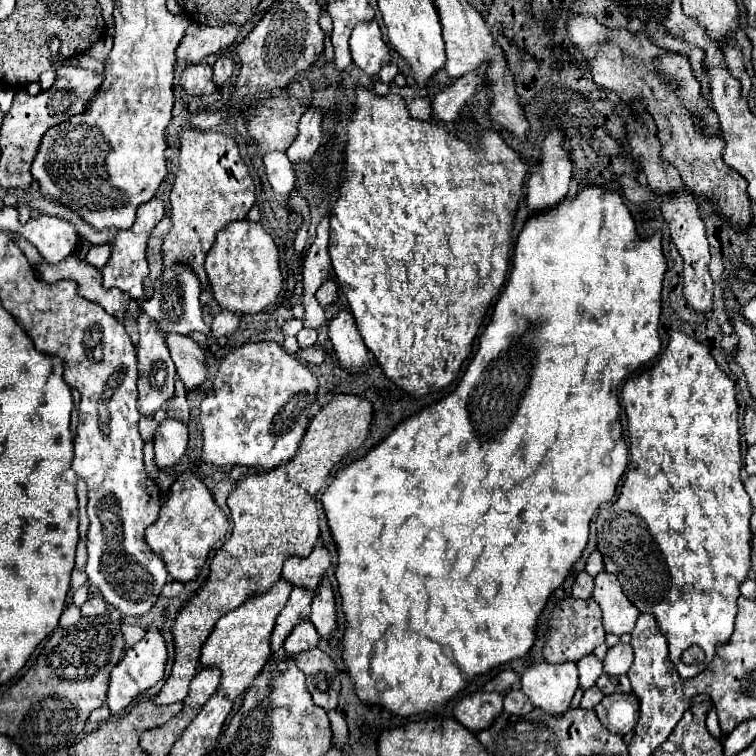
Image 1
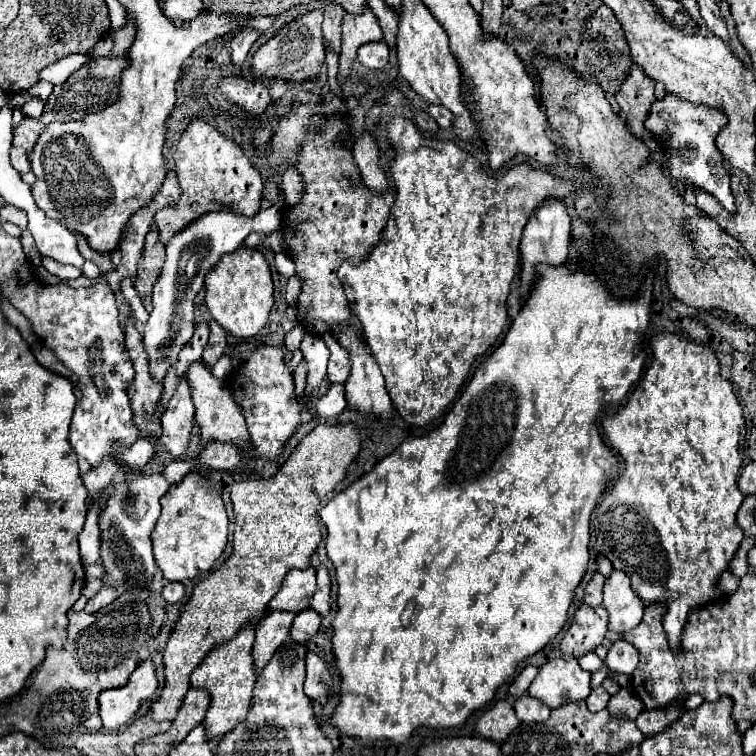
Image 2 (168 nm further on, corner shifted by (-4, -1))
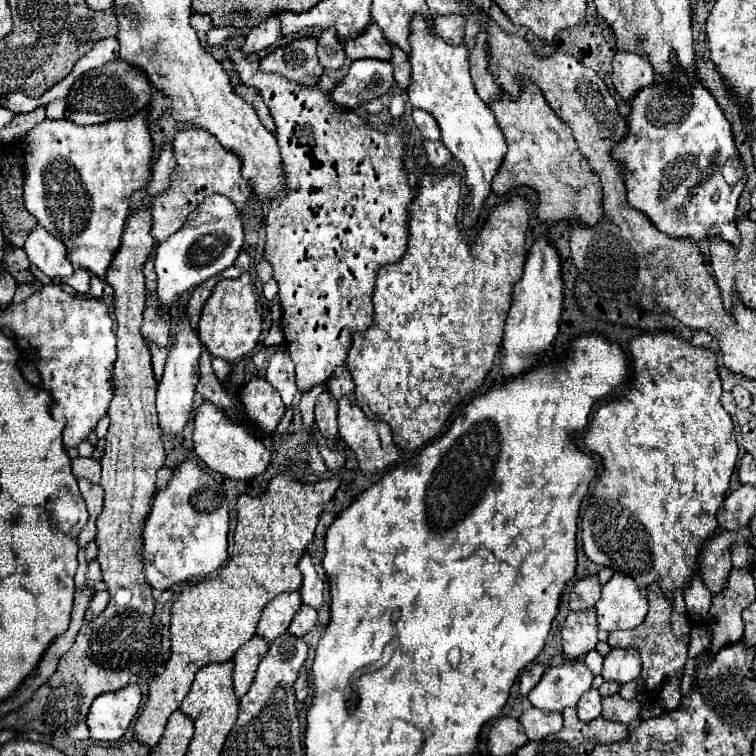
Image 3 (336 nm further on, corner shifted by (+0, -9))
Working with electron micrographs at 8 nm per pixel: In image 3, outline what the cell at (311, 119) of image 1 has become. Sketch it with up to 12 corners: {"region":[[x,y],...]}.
{"region":[[374,21],[358,37],[344,41],[352,61],[390,59],[390,43]]}

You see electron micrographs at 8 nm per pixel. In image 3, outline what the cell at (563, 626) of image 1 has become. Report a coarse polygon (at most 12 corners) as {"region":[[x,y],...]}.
{"region":[[596,609],[570,613],[562,629],[568,659],[596,647]]}

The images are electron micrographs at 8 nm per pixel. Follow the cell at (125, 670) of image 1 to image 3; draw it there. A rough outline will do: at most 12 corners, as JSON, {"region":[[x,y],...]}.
{"region":[[138,685],[98,695],[86,725],[118,741],[142,703]]}

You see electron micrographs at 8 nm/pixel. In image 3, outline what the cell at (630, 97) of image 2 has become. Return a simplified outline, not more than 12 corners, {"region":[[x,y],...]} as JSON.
{"region":[[616,51],[614,89],[630,103],[654,69],[640,55]]}

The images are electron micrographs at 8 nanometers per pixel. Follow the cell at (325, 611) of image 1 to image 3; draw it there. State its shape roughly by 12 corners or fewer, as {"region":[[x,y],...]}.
{"region":[[306,553],[298,569],[304,575],[302,601],[320,609],[324,583]]}

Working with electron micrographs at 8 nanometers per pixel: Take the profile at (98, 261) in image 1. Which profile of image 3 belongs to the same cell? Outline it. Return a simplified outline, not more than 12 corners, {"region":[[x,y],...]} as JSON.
{"region":[[76,269],[72,277],[66,277],[72,289],[80,295],[88,291],[90,271]]}

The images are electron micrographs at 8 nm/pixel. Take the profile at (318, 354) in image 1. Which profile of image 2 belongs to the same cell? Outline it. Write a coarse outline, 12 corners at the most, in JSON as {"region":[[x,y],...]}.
{"region":[[306,361],[294,371],[294,387],[298,399],[304,395],[308,365]]}

